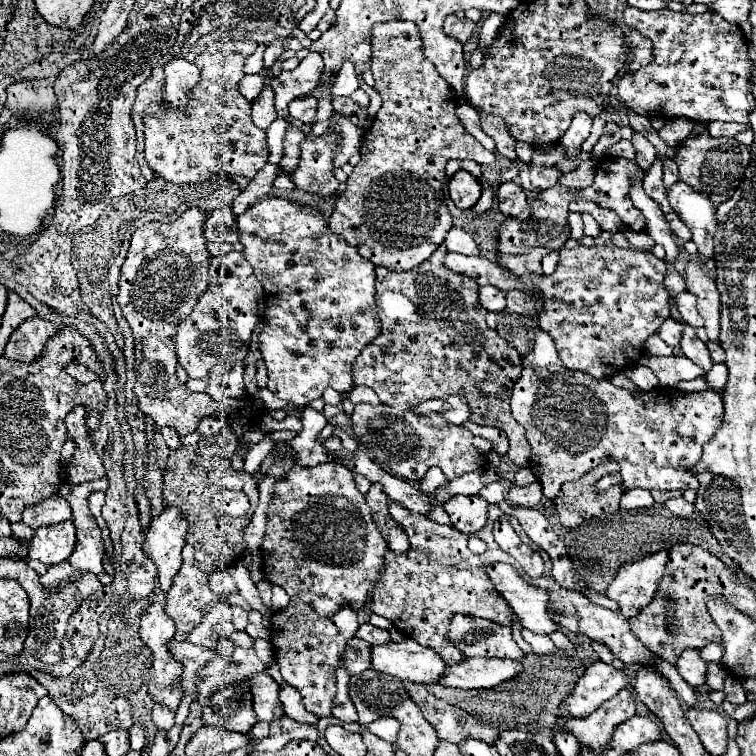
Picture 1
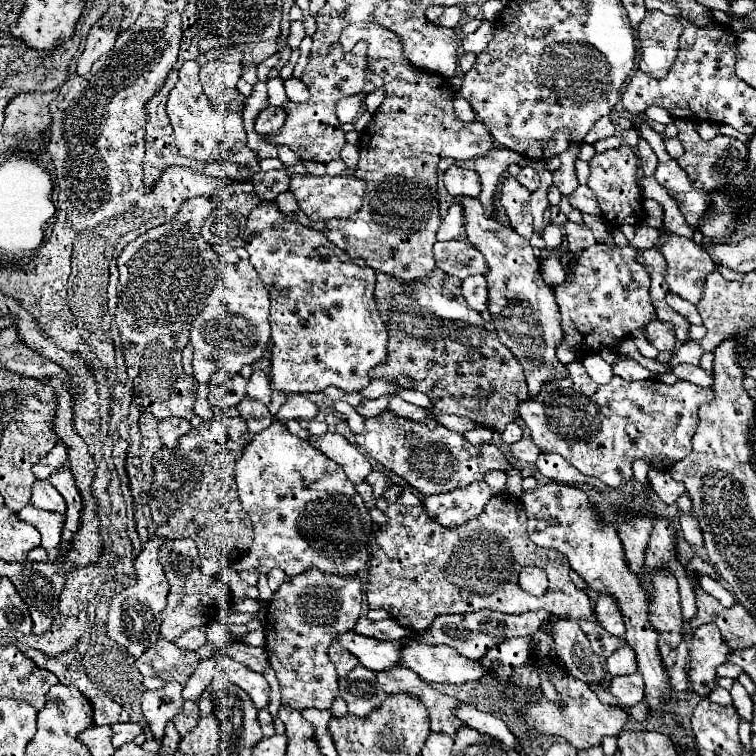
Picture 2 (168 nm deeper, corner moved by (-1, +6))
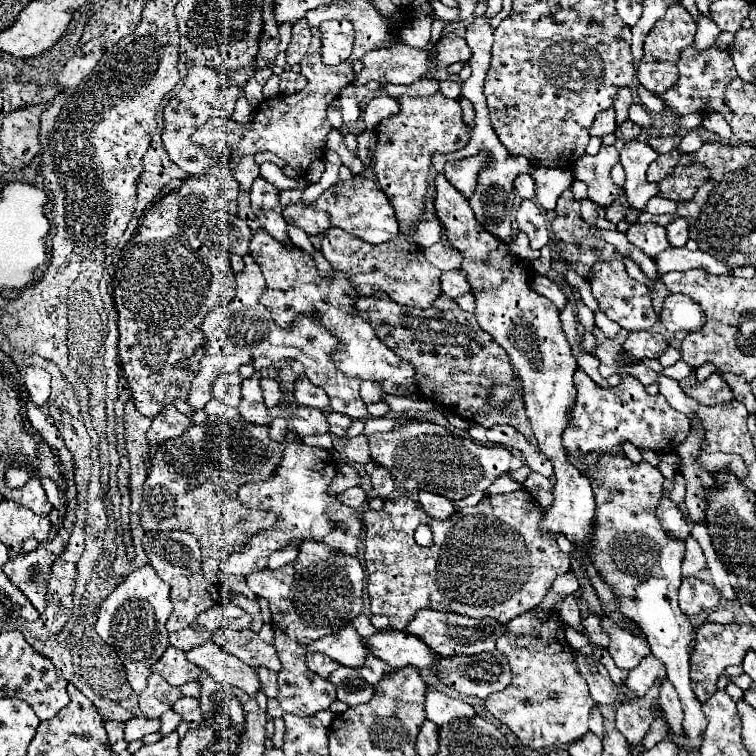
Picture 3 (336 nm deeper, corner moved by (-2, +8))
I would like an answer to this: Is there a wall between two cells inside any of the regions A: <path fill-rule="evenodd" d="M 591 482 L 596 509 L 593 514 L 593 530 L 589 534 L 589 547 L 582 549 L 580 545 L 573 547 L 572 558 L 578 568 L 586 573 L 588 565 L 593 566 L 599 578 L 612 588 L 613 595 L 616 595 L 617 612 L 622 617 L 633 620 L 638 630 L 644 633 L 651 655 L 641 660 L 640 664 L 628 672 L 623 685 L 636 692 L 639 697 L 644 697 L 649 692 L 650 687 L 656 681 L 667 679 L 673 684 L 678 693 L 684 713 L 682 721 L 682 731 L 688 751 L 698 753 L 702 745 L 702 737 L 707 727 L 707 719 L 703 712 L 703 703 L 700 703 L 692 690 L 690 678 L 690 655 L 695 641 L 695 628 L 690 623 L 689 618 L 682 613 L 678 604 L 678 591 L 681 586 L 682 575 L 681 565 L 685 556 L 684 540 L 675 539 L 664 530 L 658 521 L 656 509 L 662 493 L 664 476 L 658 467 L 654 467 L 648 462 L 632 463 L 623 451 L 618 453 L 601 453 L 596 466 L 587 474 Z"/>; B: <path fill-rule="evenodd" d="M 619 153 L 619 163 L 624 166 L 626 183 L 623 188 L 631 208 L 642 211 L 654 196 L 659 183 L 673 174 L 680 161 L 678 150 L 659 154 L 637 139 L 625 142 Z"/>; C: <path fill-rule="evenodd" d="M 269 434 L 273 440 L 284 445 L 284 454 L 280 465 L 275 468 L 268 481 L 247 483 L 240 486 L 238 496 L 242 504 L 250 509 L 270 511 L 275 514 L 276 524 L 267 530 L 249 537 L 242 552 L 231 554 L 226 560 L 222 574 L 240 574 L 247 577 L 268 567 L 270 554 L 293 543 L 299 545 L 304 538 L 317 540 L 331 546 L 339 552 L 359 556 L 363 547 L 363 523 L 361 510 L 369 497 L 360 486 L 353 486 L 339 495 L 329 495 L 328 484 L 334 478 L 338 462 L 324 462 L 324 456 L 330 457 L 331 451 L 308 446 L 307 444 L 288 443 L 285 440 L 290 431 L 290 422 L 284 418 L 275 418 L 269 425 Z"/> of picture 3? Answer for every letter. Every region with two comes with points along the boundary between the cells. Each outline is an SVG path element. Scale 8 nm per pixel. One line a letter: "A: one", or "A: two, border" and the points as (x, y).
A: two, border (651, 655), (655, 655), (663, 664), (667, 678)
B: two, border (659, 154), (647, 166), (645, 172), (645, 177), (649, 181), (658, 183)
C: two, border (337, 495), (337, 499), (341, 503), (353, 507), (359, 512)

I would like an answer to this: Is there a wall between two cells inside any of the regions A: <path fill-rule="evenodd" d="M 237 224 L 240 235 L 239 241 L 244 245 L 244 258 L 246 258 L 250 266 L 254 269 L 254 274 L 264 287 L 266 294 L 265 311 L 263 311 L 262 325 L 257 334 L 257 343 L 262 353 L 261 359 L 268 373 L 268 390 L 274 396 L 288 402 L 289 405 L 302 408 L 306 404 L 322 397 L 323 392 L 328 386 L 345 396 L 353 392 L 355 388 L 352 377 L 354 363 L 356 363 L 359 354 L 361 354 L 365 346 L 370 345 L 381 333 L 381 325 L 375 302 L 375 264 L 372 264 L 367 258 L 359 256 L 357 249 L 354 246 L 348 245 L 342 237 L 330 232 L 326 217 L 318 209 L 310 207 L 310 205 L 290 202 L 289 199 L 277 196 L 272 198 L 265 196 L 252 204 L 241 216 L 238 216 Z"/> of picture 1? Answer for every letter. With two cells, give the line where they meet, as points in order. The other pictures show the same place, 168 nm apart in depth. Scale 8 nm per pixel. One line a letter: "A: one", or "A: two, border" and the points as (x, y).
A: one

